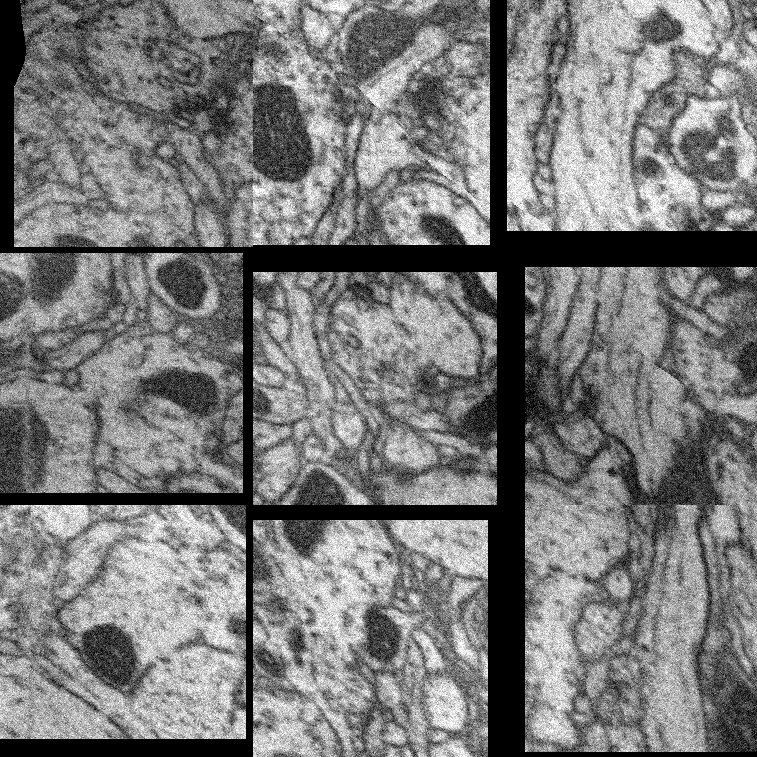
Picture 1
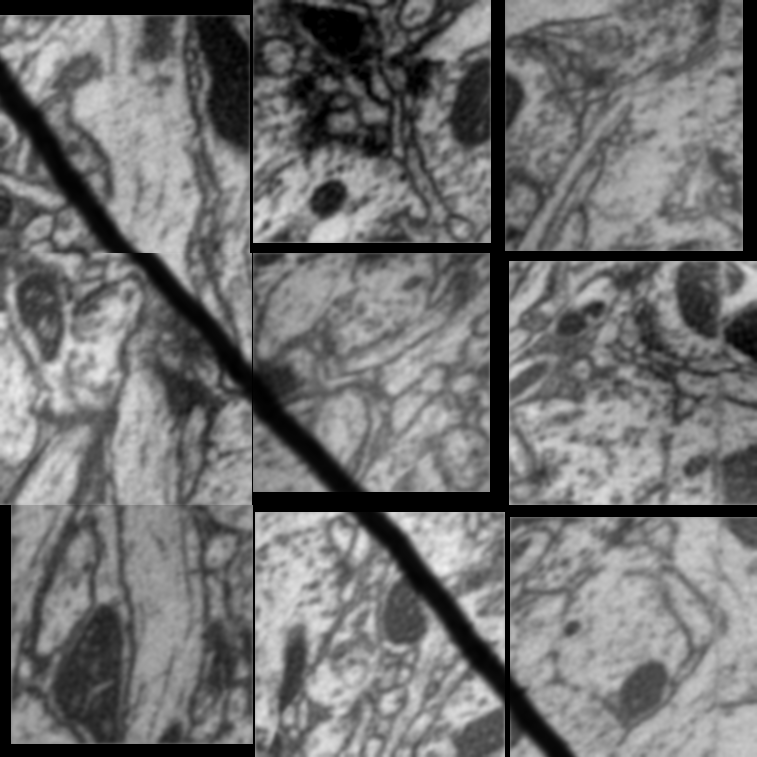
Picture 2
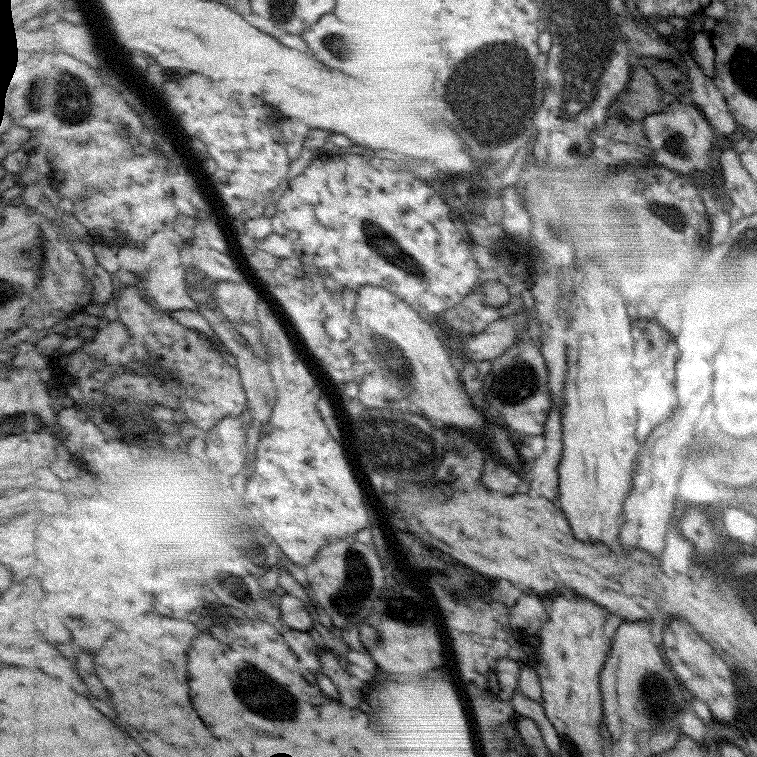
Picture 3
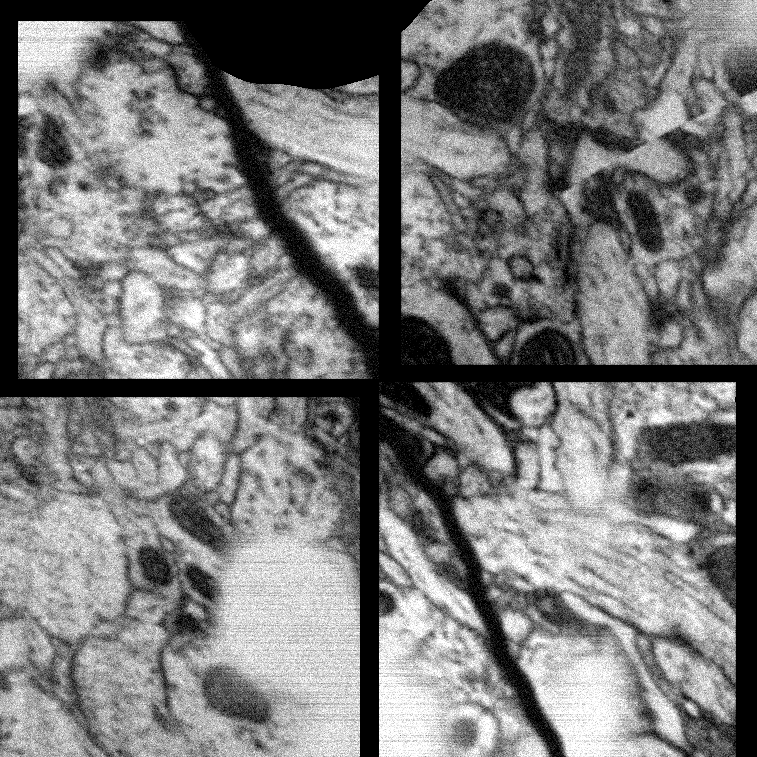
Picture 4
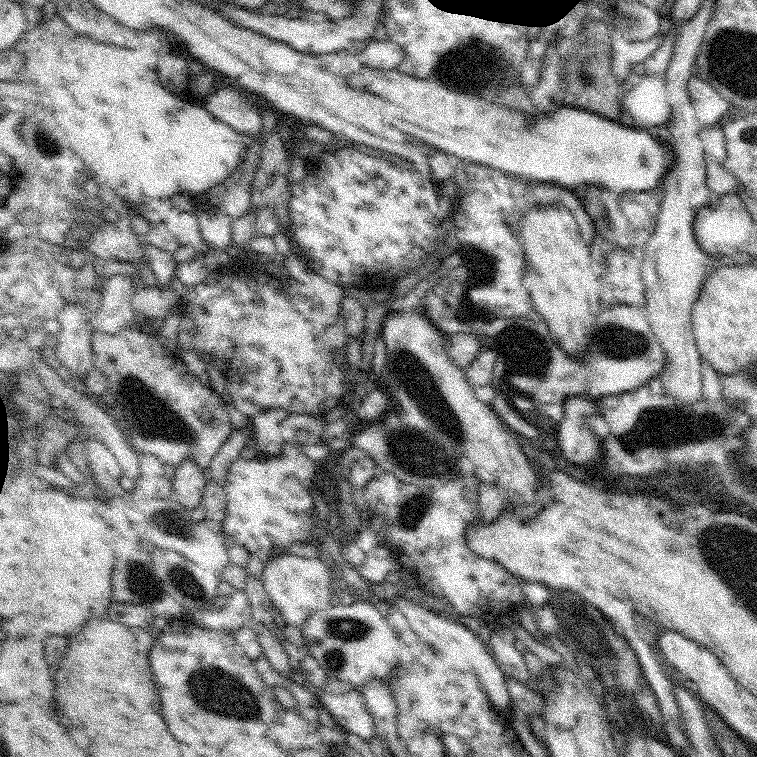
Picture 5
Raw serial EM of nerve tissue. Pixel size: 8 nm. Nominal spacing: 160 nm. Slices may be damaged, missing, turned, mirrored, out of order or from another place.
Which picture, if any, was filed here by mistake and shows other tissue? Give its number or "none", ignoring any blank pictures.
none

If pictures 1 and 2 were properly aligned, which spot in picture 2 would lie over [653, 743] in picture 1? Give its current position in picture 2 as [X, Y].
[165, 702]

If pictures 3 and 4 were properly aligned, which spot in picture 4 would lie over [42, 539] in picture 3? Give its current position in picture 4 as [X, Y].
[37, 550]

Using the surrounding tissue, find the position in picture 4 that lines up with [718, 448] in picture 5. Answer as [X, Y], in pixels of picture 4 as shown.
[709, 463]

